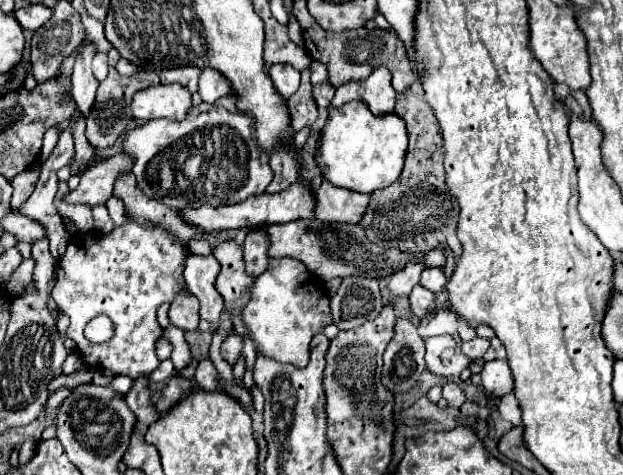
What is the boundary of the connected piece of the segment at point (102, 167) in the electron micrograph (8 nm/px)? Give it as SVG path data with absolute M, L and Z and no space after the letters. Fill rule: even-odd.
M123 152L109 156L107 160L99 162L85 174L81 174L81 182L75 190L65 194L63 202L73 202L73 204L87 204L87 206L97 206L105 204L111 198L113 192L113 182L121 172L129 172L133 162L125 158Z

